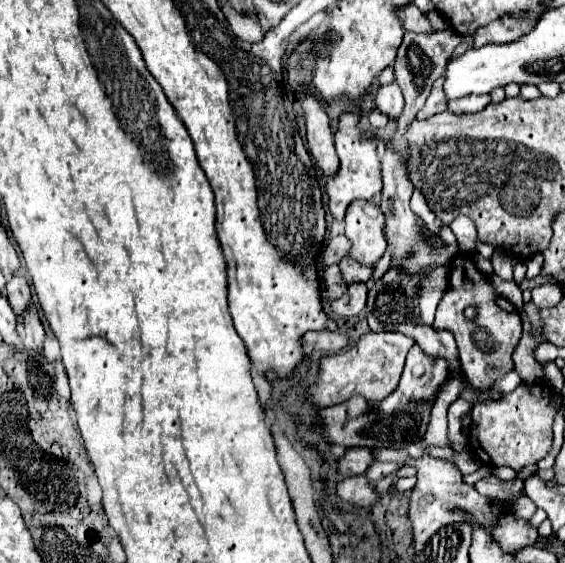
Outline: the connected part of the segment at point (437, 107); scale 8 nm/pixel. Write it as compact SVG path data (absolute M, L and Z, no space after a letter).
M442 74L442 76L434 82L434 88L432 88L432 92L430 92L424 108L418 112L418 120L426 120L426 118L430 118L430 116L446 110L448 98L446 98L446 94L444 94L444 90L442 90L444 78L446 78L446 74Z

